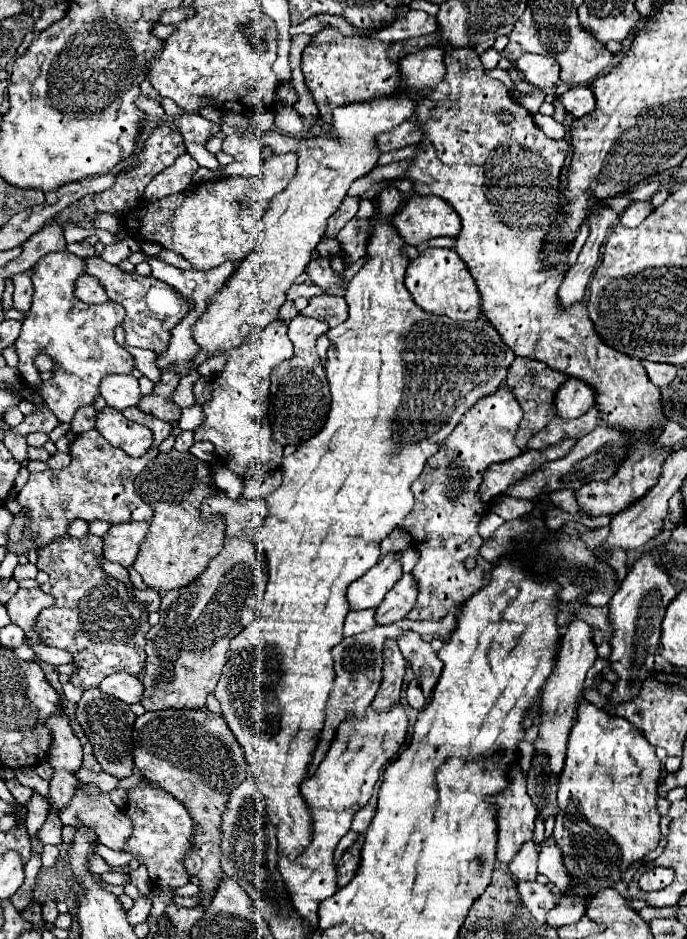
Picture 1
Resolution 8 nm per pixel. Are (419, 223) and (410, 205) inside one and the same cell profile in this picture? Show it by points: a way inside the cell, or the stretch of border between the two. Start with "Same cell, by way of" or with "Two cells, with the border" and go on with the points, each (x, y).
Same cell, by way of (415, 214)

